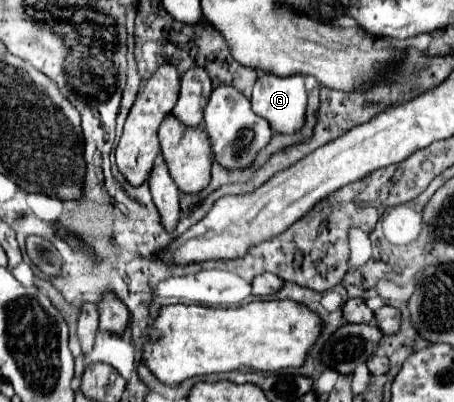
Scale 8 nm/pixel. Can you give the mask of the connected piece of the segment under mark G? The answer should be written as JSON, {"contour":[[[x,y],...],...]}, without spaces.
{"contour":[[[263,74],[255,82],[251,106],[253,106],[253,112],[257,116],[263,116],[277,134],[295,134],[295,132],[299,132],[305,124],[305,106],[307,106],[307,92],[305,92],[303,78],[301,76],[277,78],[277,76]]]}

